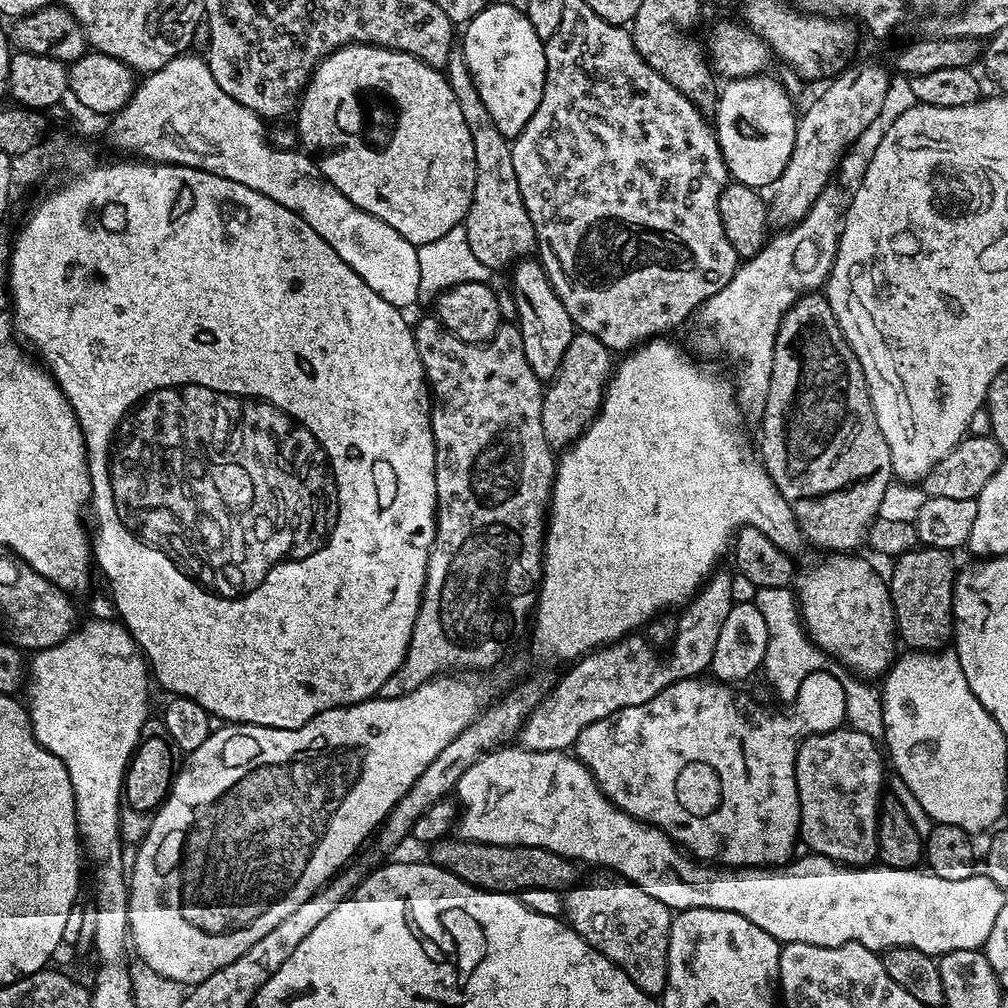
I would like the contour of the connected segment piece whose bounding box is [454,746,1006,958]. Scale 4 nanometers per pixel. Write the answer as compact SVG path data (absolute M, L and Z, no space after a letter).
M501 746L483 753L480 760L470 765L462 778L458 778L454 796L458 801L458 836L461 840L538 846L567 856L573 862L585 860L588 864L605 864L616 871L613 873L617 877L637 884L650 894L650 898L658 898L658 902L667 908L709 908L742 914L742 918L766 930L766 934L780 941L781 945L794 942L810 946L861 944L877 954L883 954L890 948L913 948L939 958L954 950L983 949L990 930L994 930L994 918L998 918L998 910L1002 910L1006 902L1005 892L983 874L962 878L962 882L950 882L923 871L920 873L916 868L850 868L815 854L804 854L801 860L793 859L783 865L782 870L733 870L709 866L681 851L660 828L635 820L622 809L615 808L596 785L596 779L587 766L567 751L535 752L519 746Z

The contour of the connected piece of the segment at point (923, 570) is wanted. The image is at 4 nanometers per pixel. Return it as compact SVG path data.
M917 546L895 557L892 577L887 577L888 592L896 611L896 630L909 649L918 652L939 652L953 639L952 603L958 567L947 548Z

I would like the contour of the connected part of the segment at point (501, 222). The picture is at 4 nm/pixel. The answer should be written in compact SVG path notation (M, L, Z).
M453 50L450 54L446 75L450 90L454 90L454 98L458 98L458 106L462 106L462 118L466 118L466 126L470 126L470 138L474 138L474 198L462 227L466 230L470 250L474 250L474 258L478 258L482 266L490 270L507 269L513 262L531 257L538 248L534 222L530 222L530 214L526 214L526 206L518 190L512 145L509 137L504 136L498 126L494 126L494 118L490 118L490 110L486 110L486 102L478 98L478 90L464 61L463 51Z

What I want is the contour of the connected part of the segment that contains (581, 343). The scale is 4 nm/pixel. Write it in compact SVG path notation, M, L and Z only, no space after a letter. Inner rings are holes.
M577 331L570 346L566 346L566 354L562 354L562 366L558 374L547 381L544 388L542 430L546 434L546 442L553 449L563 450L571 446L585 432L588 424L596 419L604 401L604 390L608 387L613 371L614 356L609 348L598 342L598 338Z

